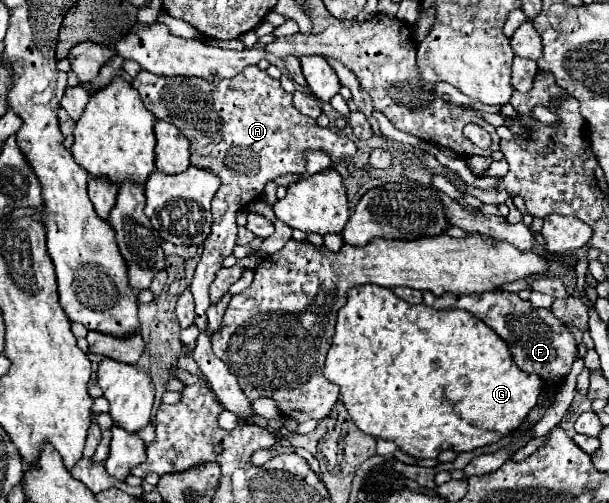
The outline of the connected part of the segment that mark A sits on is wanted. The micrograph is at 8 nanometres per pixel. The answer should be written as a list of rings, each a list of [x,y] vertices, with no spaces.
[[[256,65],[246,67],[242,73],[238,73],[232,79],[224,79],[220,83],[208,83],[204,79],[168,79],[162,75],[152,75],[144,69],[140,69],[140,73],[134,77],[132,87],[138,89],[146,109],[162,121],[174,123],[190,141],[190,163],[196,165],[198,169],[206,169],[214,175],[220,177],[222,185],[212,201],[212,215],[214,215],[214,223],[212,223],[212,233],[208,235],[208,239],[204,241],[204,253],[202,259],[196,267],[194,273],[194,281],[190,285],[190,291],[194,295],[194,303],[196,303],[196,327],[200,329],[200,333],[206,331],[206,309],[210,307],[210,297],[208,297],[208,287],[216,275],[216,271],[222,267],[224,257],[228,257],[236,245],[236,213],[238,209],[242,209],[244,205],[256,201],[262,197],[264,193],[264,185],[268,181],[278,179],[280,175],[286,173],[294,173],[294,175],[304,175],[306,171],[306,159],[304,153],[310,147],[318,147],[326,153],[330,153],[332,157],[332,167],[340,161],[340,159],[352,159],[356,145],[342,133],[330,131],[328,127],[318,127],[316,121],[312,117],[302,115],[300,111],[294,109],[292,105],[292,95],[288,91],[282,89],[278,79],[272,79],[266,71],[260,71]]]

